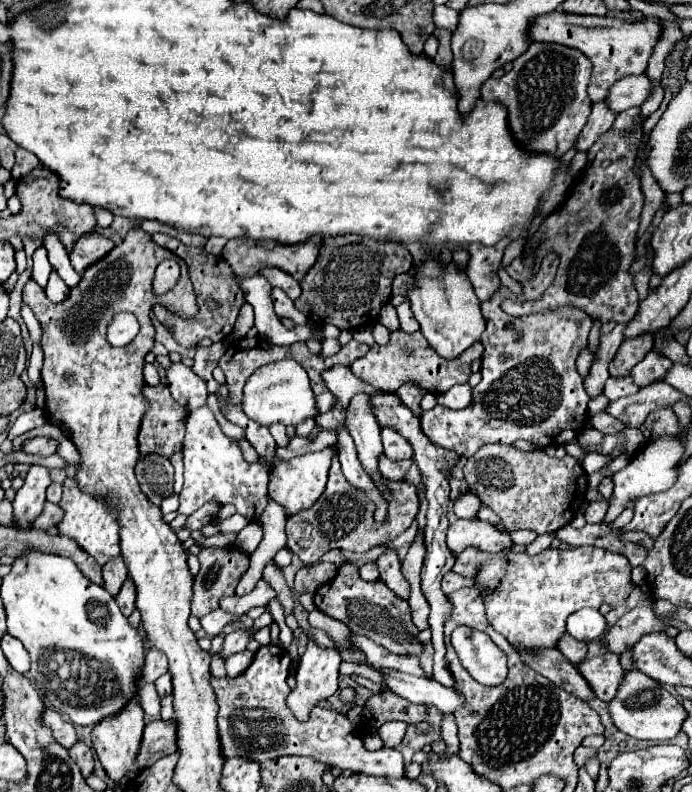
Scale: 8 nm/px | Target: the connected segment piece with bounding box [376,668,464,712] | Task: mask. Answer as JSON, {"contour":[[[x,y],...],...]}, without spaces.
{"contour":[[[376,668],[382,674],[384,686],[398,696],[414,702],[414,704],[432,704],[440,712],[454,712],[458,706],[462,706],[464,698],[454,688],[444,688],[428,678],[422,676],[410,676],[402,674],[398,670],[390,668]]]}

